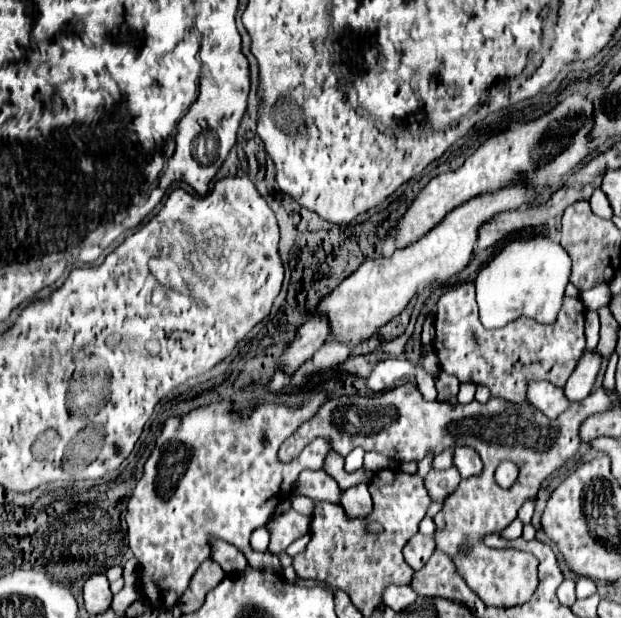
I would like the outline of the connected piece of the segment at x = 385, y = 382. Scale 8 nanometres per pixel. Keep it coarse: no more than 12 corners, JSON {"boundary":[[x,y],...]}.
{"boundary":[[403,358],[377,362],[367,388],[383,392],[413,372]]}

